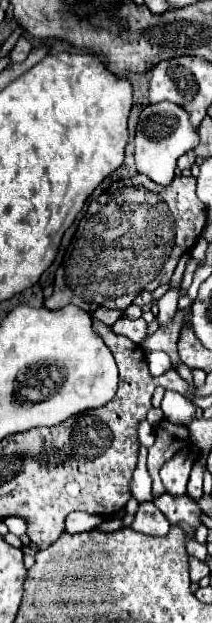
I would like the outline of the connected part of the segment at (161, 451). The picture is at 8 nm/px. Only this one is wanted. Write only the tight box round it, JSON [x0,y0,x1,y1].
[148,419,190,497]

